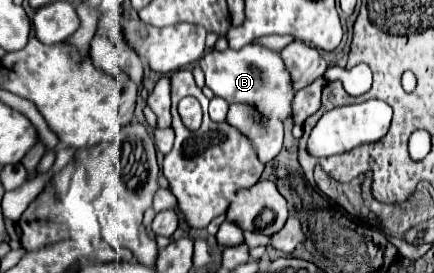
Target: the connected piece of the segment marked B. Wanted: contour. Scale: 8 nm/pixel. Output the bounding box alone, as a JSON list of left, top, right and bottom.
[199,45,293,119]

